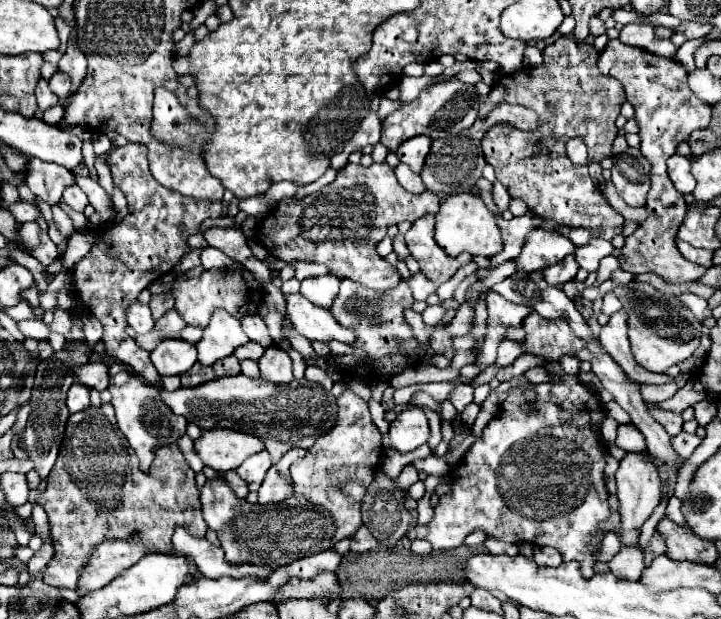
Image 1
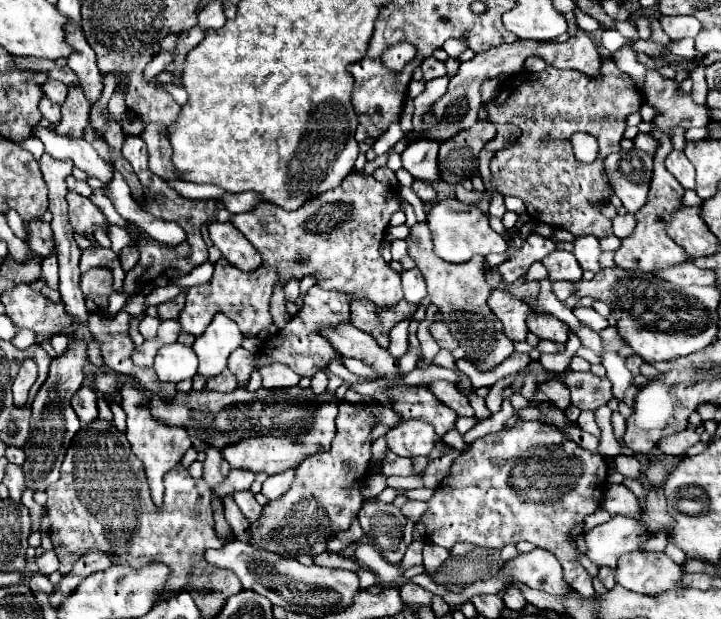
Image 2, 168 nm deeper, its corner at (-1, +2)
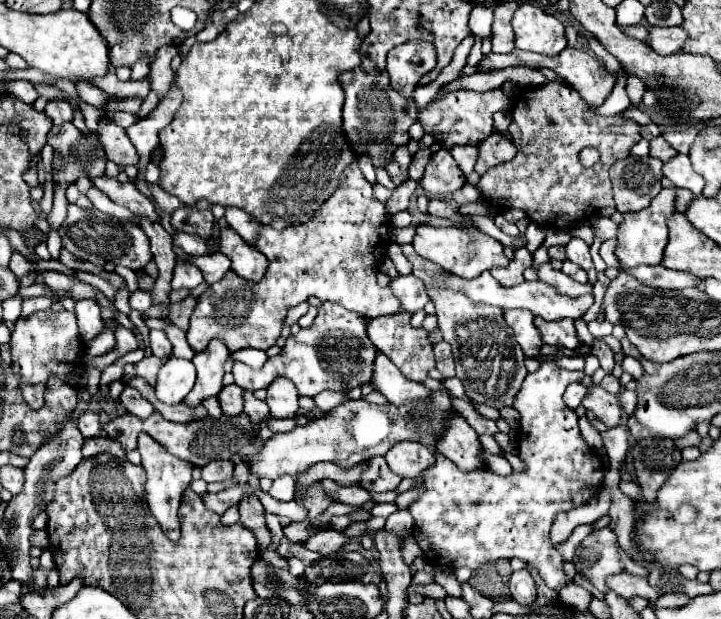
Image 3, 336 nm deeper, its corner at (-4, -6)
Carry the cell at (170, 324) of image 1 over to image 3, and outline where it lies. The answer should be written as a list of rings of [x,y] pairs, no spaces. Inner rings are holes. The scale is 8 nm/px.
[[[155,355],[143,357],[137,365],[133,365],[133,373],[139,375],[139,377],[145,377],[145,381],[147,381],[149,385],[155,385],[155,381],[157,381],[157,371],[159,371],[159,367],[163,365],[163,361],[165,361],[165,359],[159,359],[159,357],[155,357]]]

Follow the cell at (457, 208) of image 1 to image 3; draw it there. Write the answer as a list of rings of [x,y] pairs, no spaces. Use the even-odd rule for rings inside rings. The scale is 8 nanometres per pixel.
[[[417,225],[413,247],[421,257],[425,257],[425,259],[437,263],[439,267],[443,267],[445,271],[459,275],[459,277],[465,277],[465,279],[473,279],[491,267],[509,265],[509,259],[507,259],[503,245],[499,241],[481,233],[479,229],[469,229],[469,227],[461,229],[461,227]]]

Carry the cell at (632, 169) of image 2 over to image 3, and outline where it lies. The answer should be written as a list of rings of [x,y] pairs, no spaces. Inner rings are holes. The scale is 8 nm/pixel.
[[[625,157],[611,165],[611,183],[615,207],[619,213],[637,213],[645,209],[661,191],[661,161],[655,157]]]

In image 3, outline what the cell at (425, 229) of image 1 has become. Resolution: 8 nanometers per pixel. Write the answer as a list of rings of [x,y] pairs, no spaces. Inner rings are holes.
[[[403,245],[401,251],[411,261],[413,275],[425,283],[429,299],[435,303],[437,323],[443,339],[453,347],[457,377],[465,385],[465,395],[477,403],[485,403],[495,409],[503,405],[511,407],[513,393],[517,393],[517,389],[521,387],[527,369],[523,365],[525,355],[517,345],[513,331],[505,325],[503,311],[491,305],[475,305],[463,291],[441,287],[439,283],[445,281],[445,271],[433,261],[417,255],[413,245]]]

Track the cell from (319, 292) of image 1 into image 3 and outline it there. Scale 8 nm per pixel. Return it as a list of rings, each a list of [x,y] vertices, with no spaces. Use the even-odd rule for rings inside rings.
[[[323,303],[323,307],[319,309],[315,321],[311,327],[307,329],[301,329],[297,335],[289,335],[287,337],[287,343],[285,347],[281,349],[279,355],[271,357],[261,369],[251,369],[249,365],[241,363],[241,361],[235,361],[233,363],[233,377],[235,377],[235,383],[241,385],[243,389],[265,389],[275,377],[287,377],[289,381],[295,383],[295,387],[299,389],[299,395],[307,395],[307,397],[315,397],[317,393],[325,391],[325,389],[331,389],[331,391],[349,391],[351,387],[361,387],[363,383],[369,383],[369,361],[373,361],[373,345],[371,341],[365,337],[365,319],[353,311],[347,311],[345,307],[341,305],[333,305],[333,303]]]

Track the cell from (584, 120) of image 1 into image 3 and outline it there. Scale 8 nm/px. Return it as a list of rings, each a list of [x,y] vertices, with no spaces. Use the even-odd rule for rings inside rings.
[[[549,81],[541,87],[525,89],[513,105],[513,121],[509,133],[519,145],[517,155],[509,163],[491,167],[477,189],[483,197],[501,207],[523,209],[531,221],[539,225],[569,229],[569,225],[591,219],[601,207],[613,205],[613,187],[609,167],[617,159],[625,159],[629,149],[641,139],[641,125],[623,113],[603,117],[589,109],[571,85]],[[583,147],[597,147],[601,153],[599,169],[585,169],[577,155]]]

